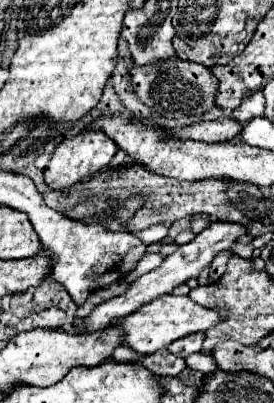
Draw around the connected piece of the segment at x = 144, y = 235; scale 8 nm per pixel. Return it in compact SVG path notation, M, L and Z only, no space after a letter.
M162 223L152 225L145 230L135 232L134 234L146 244L152 244L162 240L168 235L168 228Z

